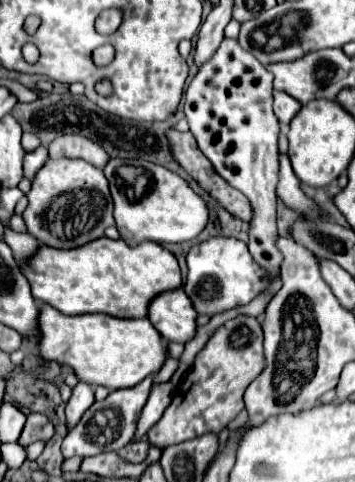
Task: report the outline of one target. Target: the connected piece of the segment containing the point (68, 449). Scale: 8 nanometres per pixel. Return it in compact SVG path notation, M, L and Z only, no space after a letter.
M145 377L145 381L141 381L141 385L111 391L103 401L95 401L83 413L83 417L75 425L75 429L71 429L67 433L67 437L63 439L63 445L61 445L63 457L65 459L75 457L75 455L91 457L91 455L99 455L103 451L119 451L121 447L125 447L133 439L133 433L137 429L137 419L141 415L143 405L147 403L151 385L153 385L153 377Z

